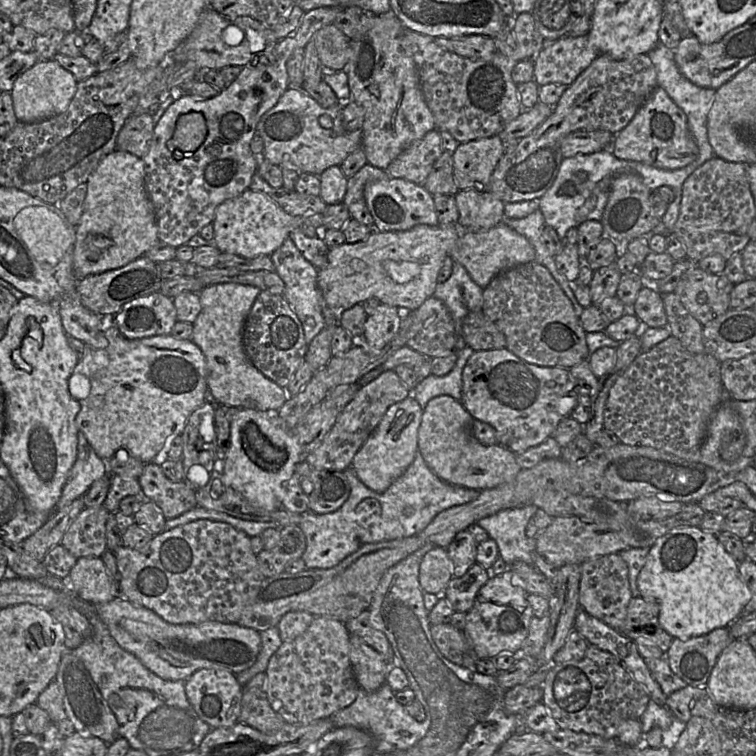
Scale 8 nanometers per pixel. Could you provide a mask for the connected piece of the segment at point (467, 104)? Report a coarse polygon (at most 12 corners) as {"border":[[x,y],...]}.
{"border":[[515,15],[511,56],[471,60],[407,30],[436,129],[498,136],[524,110],[512,80],[547,42]]}

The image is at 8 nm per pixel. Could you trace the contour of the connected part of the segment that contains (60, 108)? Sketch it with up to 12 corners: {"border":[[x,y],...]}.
{"border":[[39,60],[10,91],[17,120],[63,113],[76,93],[74,75]]}

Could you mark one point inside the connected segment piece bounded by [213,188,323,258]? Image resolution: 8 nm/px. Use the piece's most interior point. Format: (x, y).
(250, 225)

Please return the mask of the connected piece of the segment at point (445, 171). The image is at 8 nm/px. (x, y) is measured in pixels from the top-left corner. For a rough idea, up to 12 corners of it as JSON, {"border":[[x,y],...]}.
{"border":[[444,151],[423,187],[431,195],[453,195],[452,153]]}

